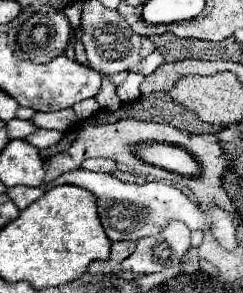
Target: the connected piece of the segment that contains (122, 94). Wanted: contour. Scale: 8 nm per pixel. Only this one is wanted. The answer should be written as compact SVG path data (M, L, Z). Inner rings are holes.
M130 71L128 79L118 87L118 97L124 101L124 103L132 103L140 97L140 83L144 81L144 75L138 75L134 71Z

